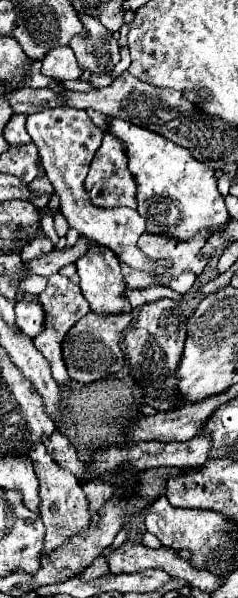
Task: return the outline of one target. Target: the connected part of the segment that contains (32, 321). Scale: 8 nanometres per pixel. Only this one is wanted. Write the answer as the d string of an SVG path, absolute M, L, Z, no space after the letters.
M20 301L16 303L16 325L28 337L36 337L44 331L46 311L38 301Z

